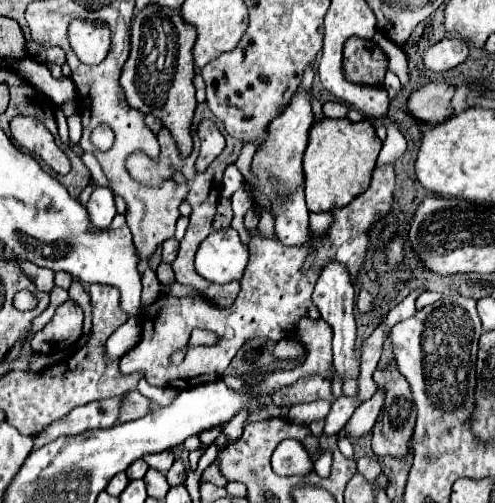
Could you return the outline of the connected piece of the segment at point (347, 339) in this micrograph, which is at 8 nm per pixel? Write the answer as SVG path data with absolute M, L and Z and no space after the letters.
M327 263L321 269L313 291L313 303L317 305L321 317L333 327L333 365L335 371L343 377L343 393L355 395L357 393L357 375L359 375L359 361L355 359L355 319L353 319L353 305L355 305L355 287L351 283L349 269L341 263Z

